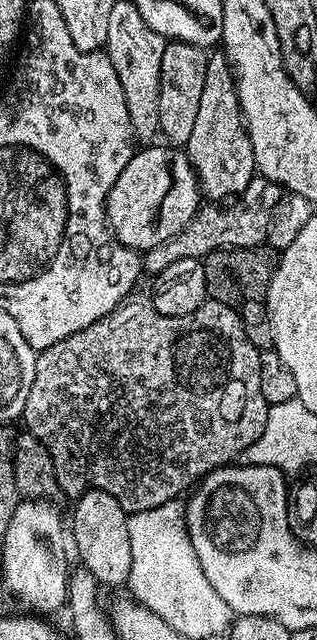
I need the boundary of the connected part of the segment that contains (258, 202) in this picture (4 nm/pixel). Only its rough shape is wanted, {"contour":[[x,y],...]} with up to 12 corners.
{"contour":[[255,177],[225,205],[202,205],[143,272],[261,247],[284,191]]}

